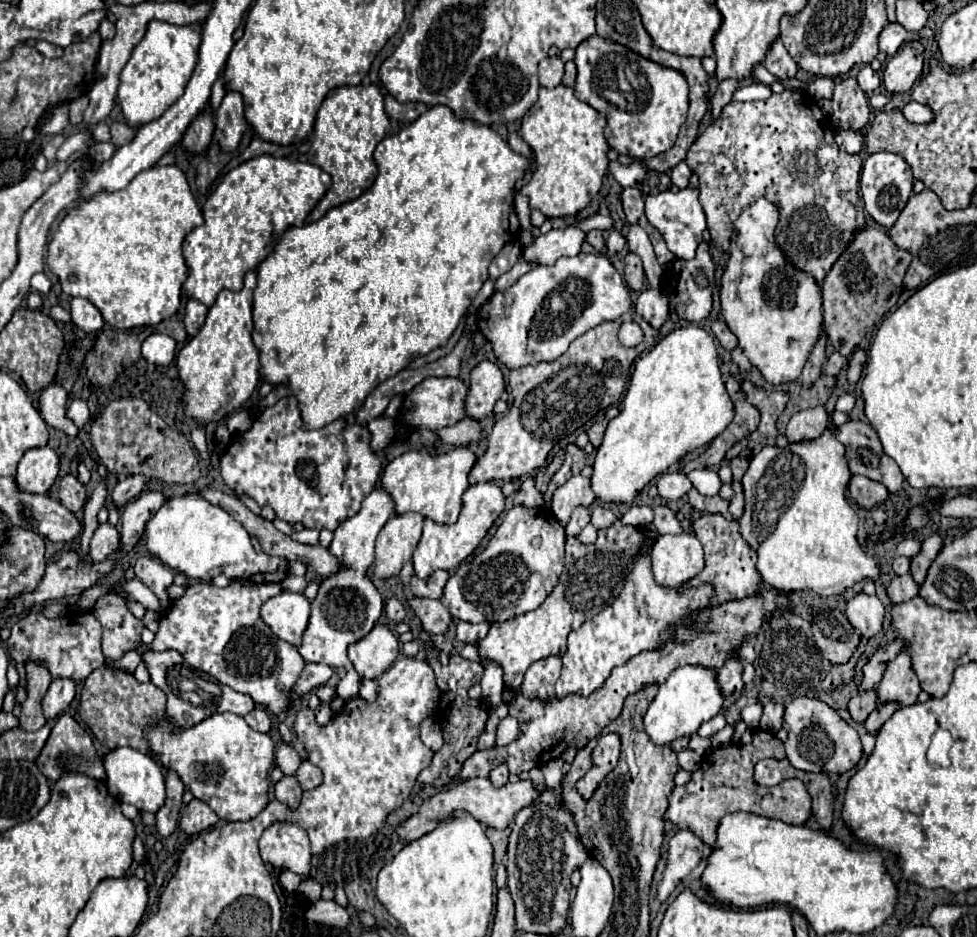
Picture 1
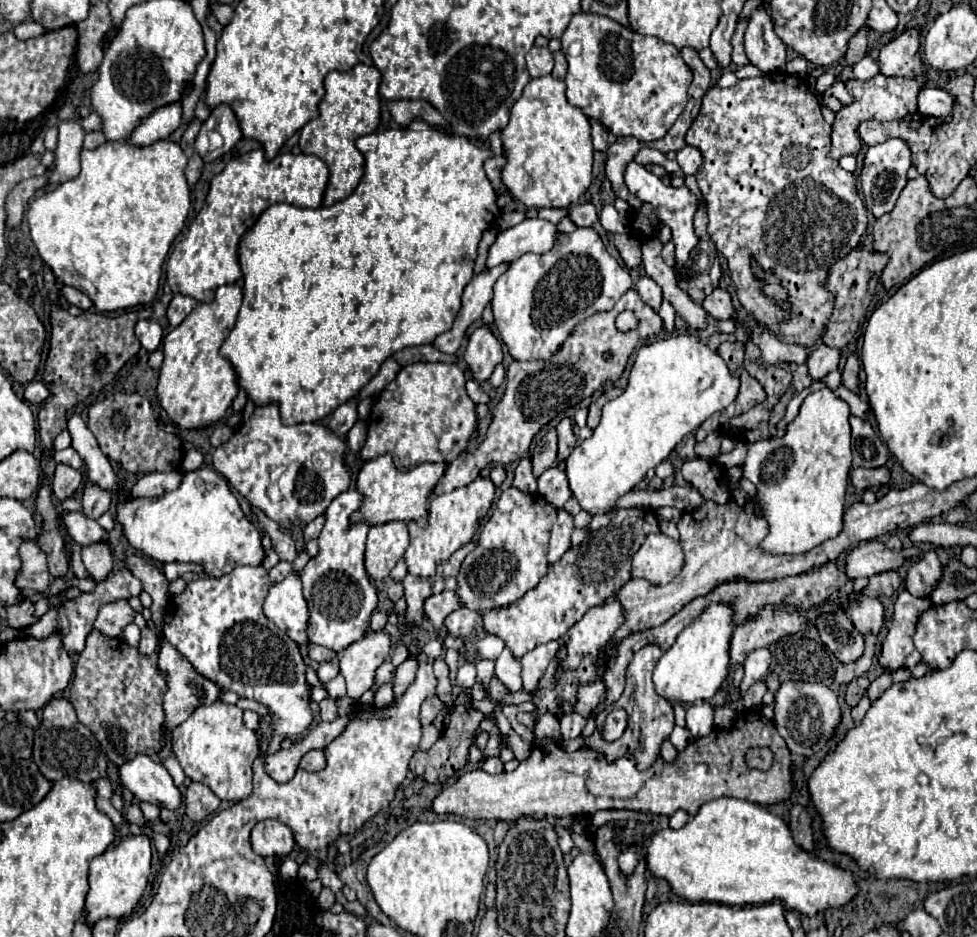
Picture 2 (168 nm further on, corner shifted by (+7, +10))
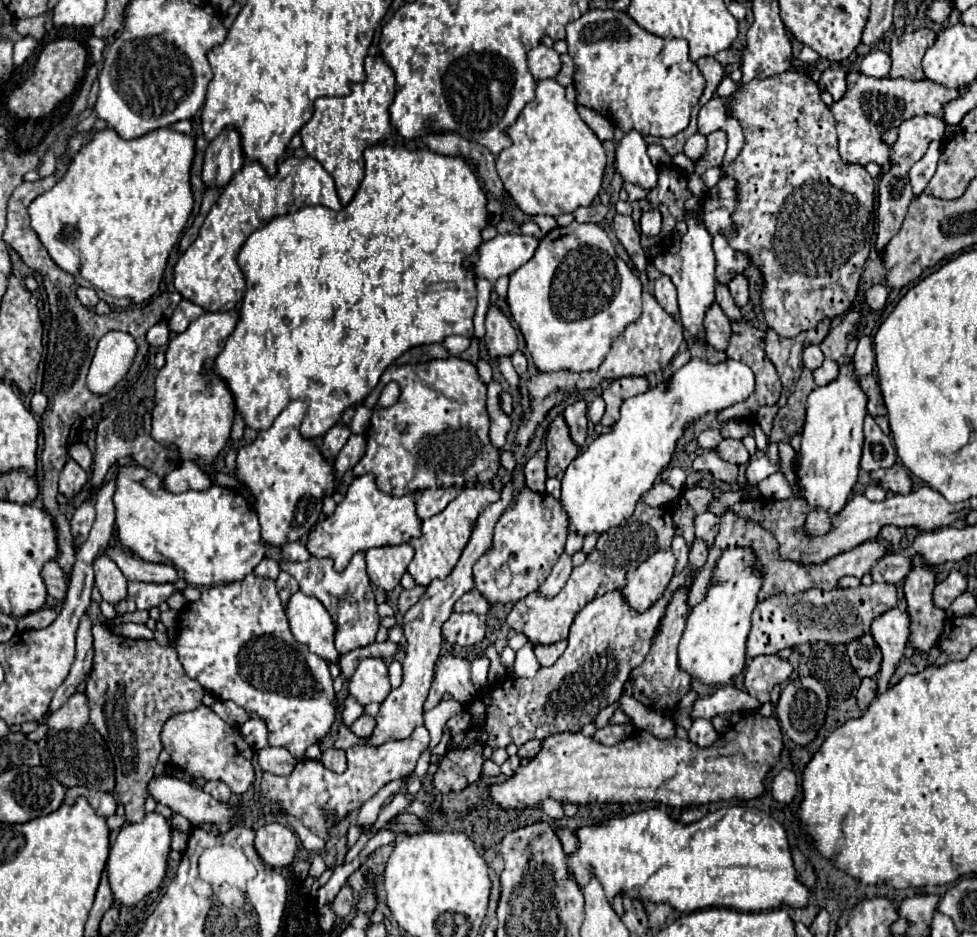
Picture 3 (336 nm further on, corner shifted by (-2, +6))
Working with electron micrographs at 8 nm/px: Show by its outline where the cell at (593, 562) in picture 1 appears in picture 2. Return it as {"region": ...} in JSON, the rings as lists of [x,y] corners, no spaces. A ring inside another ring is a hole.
{"region":[[[619,508],[615,510],[611,524],[589,534],[583,544],[569,548],[559,562],[539,580],[539,584],[525,592],[515,604],[483,614],[483,624],[489,634],[505,640],[515,658],[523,658],[537,644],[561,640],[567,630],[583,618],[583,614],[603,604],[605,598],[615,594],[623,584],[631,580],[631,558],[641,548],[649,532],[659,534],[659,522],[655,510],[645,508]]]}

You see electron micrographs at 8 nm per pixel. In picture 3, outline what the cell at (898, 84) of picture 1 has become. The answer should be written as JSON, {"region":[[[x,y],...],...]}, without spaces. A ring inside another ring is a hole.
{"region":[[[920,28],[916,32],[904,32],[900,38],[890,42],[890,58],[892,70],[890,78],[908,78],[922,80],[922,56],[934,44],[936,32],[930,28]]]}

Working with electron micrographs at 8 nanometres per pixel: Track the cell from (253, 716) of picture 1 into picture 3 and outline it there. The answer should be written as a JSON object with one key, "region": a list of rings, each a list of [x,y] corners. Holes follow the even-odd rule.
{"region":[[[250,718],[248,722],[244,722],[244,726],[240,726],[240,732],[244,732],[244,738],[248,740],[248,744],[252,744],[254,750],[268,746],[268,730],[262,718]]]}

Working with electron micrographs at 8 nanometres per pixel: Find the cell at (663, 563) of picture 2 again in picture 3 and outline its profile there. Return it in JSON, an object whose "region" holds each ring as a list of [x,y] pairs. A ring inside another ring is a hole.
{"region":[[[658,550],[638,566],[634,576],[626,576],[624,596],[638,612],[646,610],[668,586],[676,572],[676,556],[672,550]]]}

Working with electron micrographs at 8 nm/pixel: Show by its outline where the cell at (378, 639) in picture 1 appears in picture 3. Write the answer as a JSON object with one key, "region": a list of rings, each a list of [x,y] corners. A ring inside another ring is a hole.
{"region":[[[364,658],[350,684],[348,684],[350,694],[360,702],[360,704],[370,704],[370,702],[384,702],[384,698],[390,692],[390,682],[388,682],[388,668],[382,658]]]}

